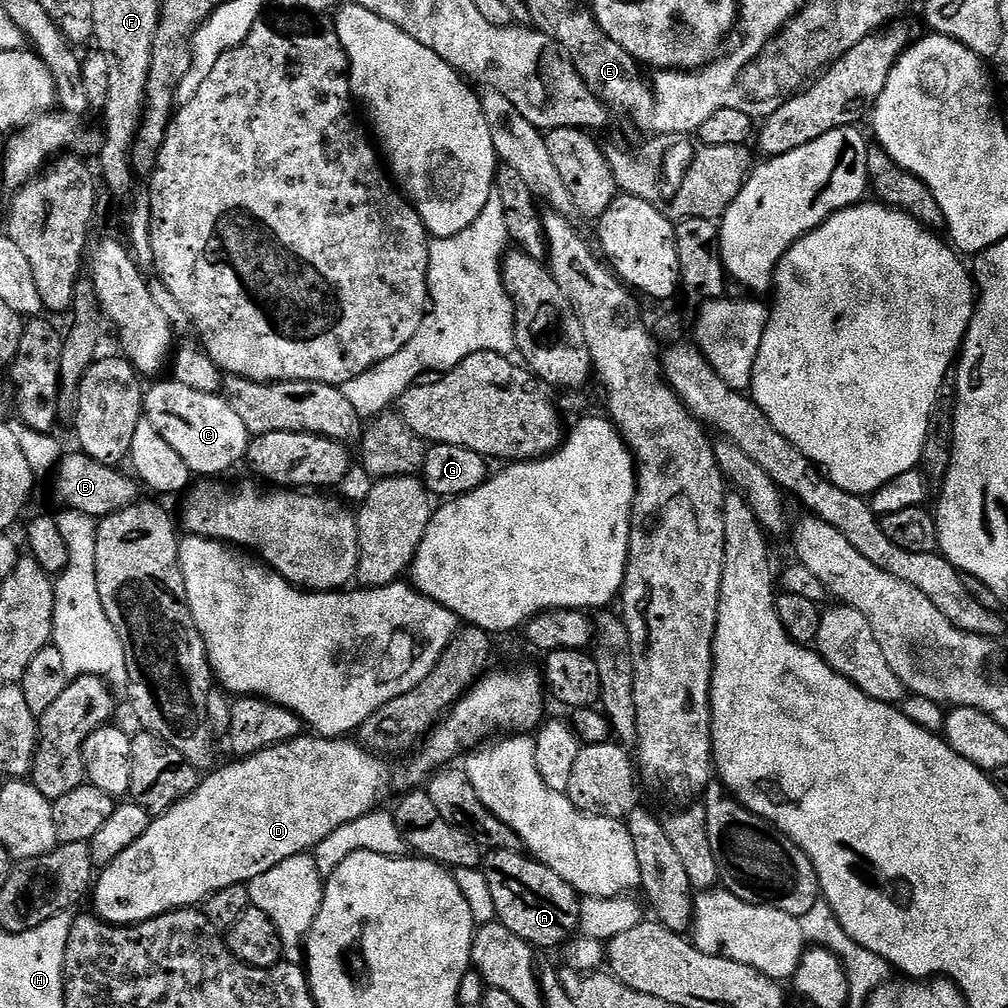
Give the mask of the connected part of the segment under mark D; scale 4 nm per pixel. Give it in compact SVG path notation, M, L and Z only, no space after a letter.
M302 734L297 740L253 756L233 759L233 764L209 771L189 796L170 806L170 810L159 813L134 846L122 850L114 862L99 869L90 893L95 915L105 924L127 926L141 924L177 908L203 905L210 894L226 890L226 886L249 885L258 874L274 870L278 862L311 853L346 822L377 811L392 788L392 768L388 765L391 763L350 741Z

